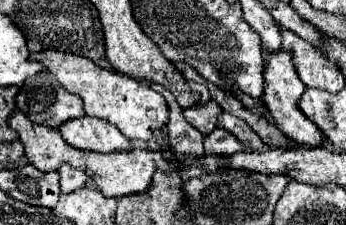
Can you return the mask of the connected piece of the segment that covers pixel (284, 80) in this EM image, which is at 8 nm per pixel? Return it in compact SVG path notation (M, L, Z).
M276 50L270 54L264 54L264 104L272 116L272 122L286 132L286 136L290 136L296 144L304 144L304 146L318 146L320 140L324 138L318 128L302 114L298 106L298 98L302 96L302 92L306 90L306 86L302 84L302 80L296 74L294 62L292 62L292 54L286 50Z

